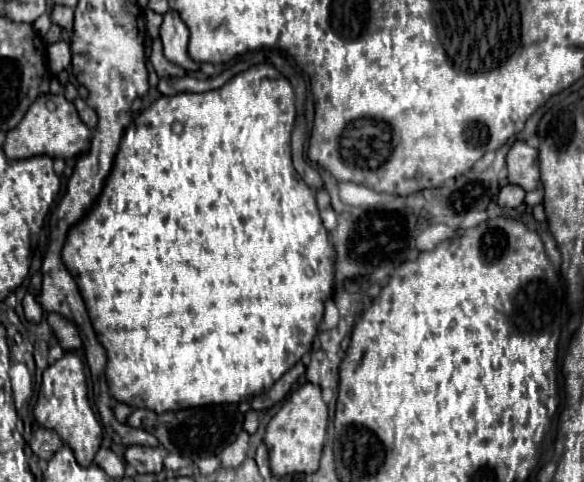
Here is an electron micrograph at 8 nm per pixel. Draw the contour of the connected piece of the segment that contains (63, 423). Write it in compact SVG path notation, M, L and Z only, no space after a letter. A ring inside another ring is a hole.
M67 352L61 360L57 360L53 366L49 366L43 372L39 398L33 408L33 416L41 426L55 430L61 436L61 440L67 446L71 446L79 464L83 466L93 464L93 458L101 446L103 430L89 401L84 363L79 360L77 354Z

